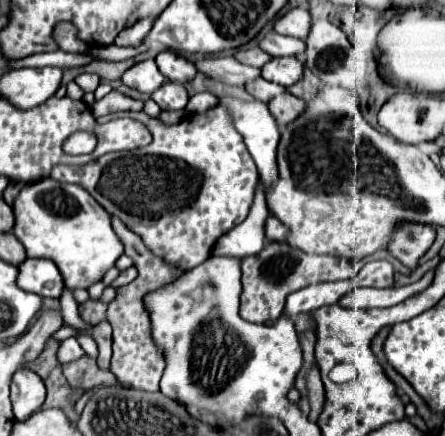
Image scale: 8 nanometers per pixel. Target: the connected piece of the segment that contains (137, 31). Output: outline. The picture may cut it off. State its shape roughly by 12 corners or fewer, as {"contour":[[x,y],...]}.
{"contour":[[155,16],[137,20],[117,36],[117,46],[137,46],[151,30]]}

